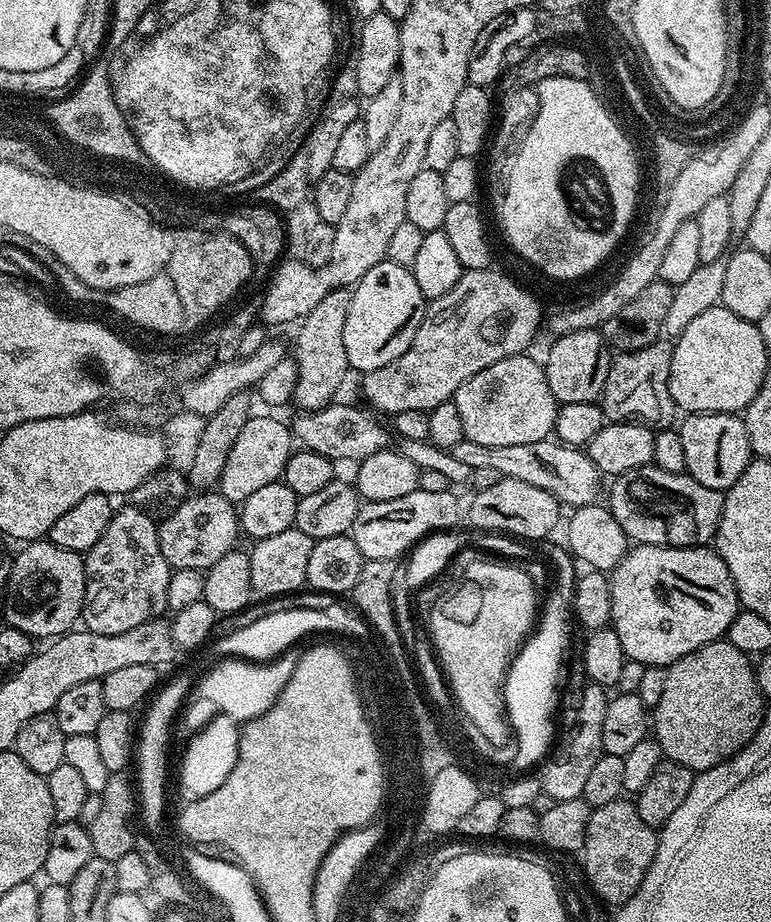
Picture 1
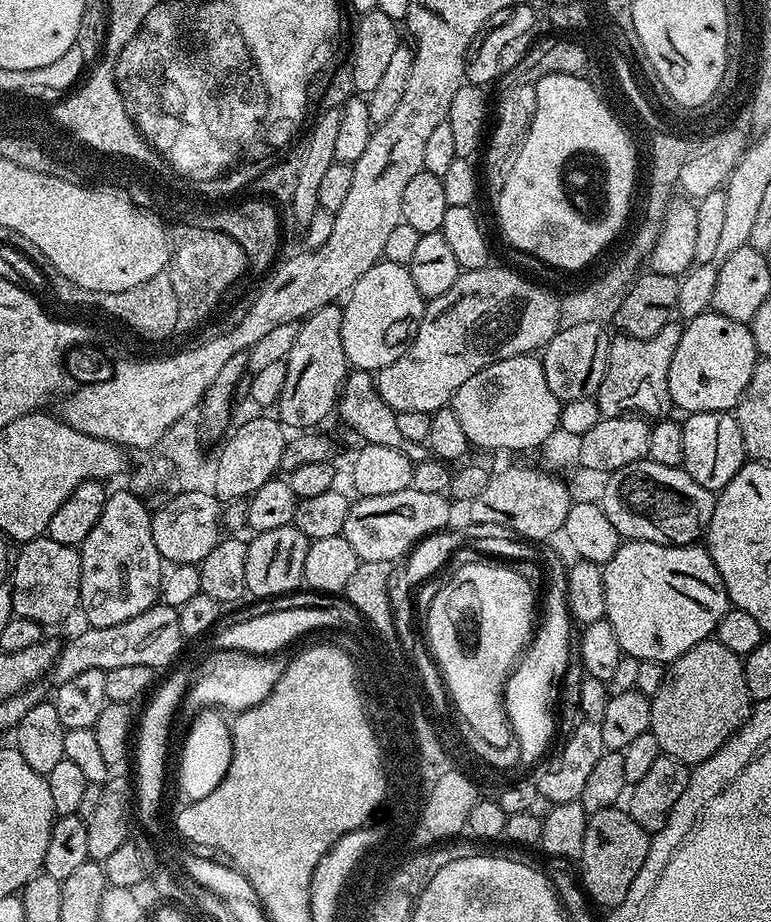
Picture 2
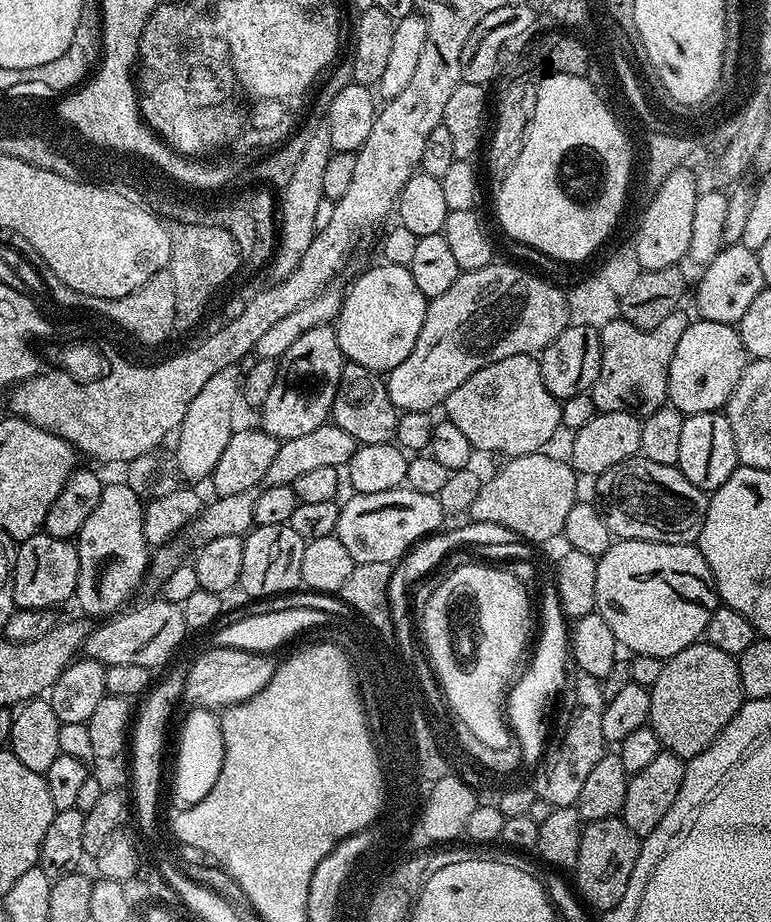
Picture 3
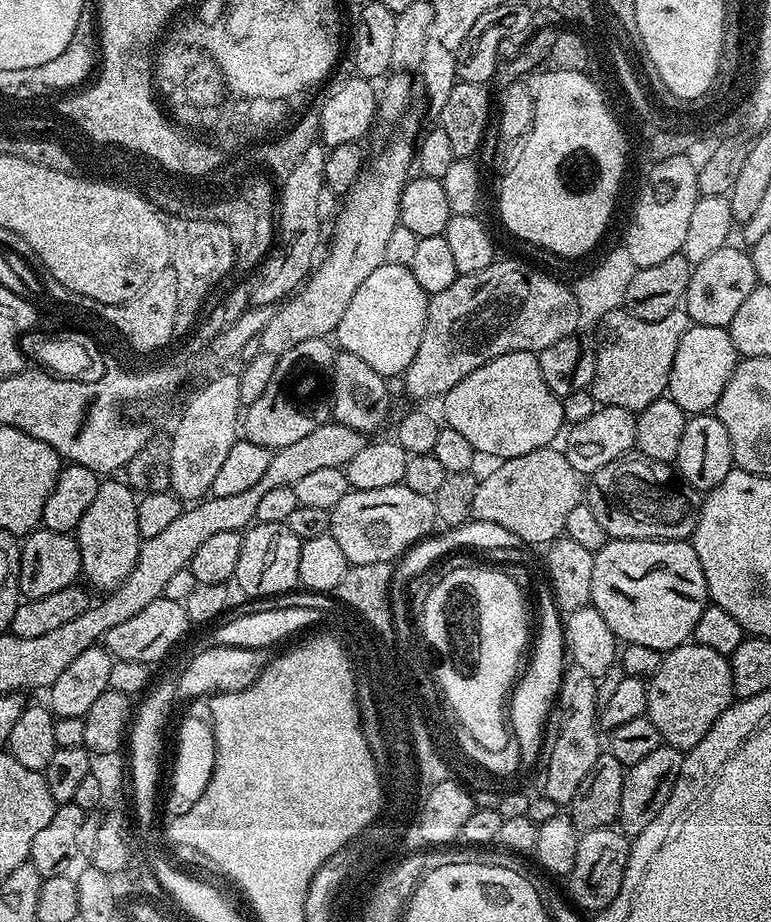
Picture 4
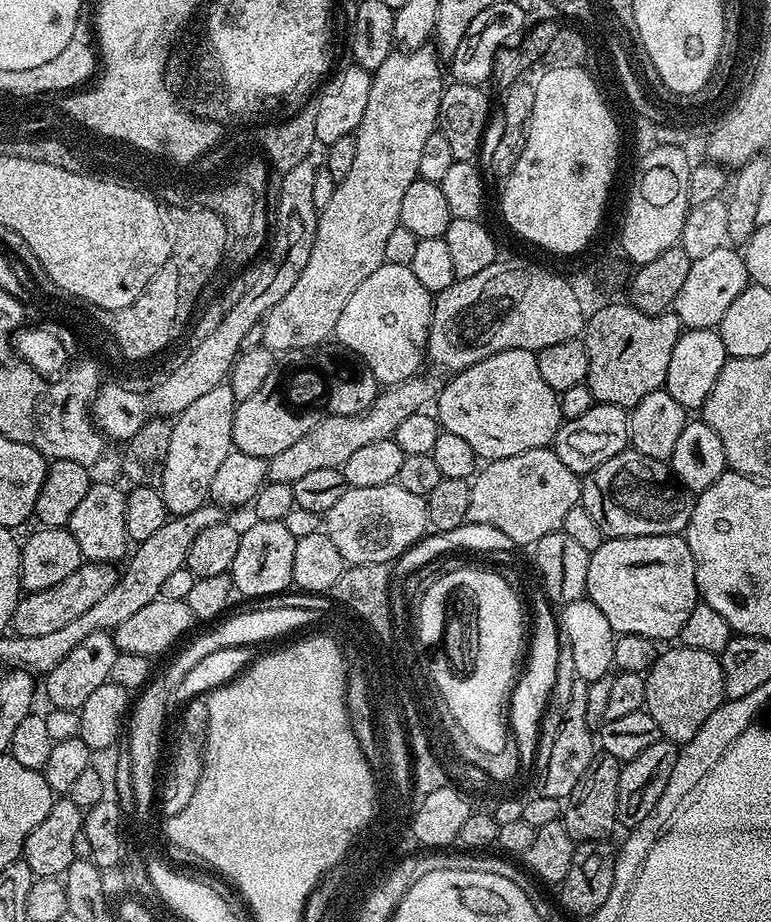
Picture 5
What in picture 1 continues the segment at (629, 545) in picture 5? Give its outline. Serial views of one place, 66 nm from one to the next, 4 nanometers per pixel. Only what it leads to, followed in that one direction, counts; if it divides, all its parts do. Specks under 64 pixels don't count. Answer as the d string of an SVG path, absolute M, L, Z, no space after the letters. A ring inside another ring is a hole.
M636 544L629 547L628 553L622 558L622 562L618 562L618 566L612 569L610 579L612 582L612 619L610 627L618 634L618 642L622 642L625 657L629 660L642 662L645 666L673 664L678 658L682 658L710 642L721 639L727 633L730 622L734 622L736 615L742 611L742 605L734 586L734 578L730 578L730 570L726 566L726 562L722 562L720 555L708 546L666 548L663 544Z

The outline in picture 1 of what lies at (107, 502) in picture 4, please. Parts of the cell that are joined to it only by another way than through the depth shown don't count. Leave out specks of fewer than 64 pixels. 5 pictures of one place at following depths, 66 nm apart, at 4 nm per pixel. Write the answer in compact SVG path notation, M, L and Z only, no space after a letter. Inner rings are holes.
M133 504L113 511L106 534L84 556L86 590L82 624L94 634L122 634L167 611L171 568L162 555L157 521Z

